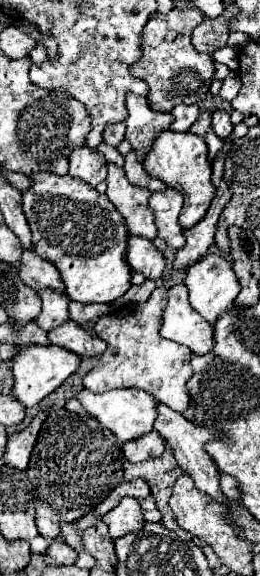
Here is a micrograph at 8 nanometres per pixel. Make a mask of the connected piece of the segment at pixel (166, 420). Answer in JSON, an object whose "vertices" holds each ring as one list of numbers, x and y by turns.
{"vertices":[[159,405,159,417,155,419,155,431,159,435,163,435,163,441,171,447,179,467,183,473,187,473,193,481,195,487,199,487,199,491,211,495,215,501,225,503,225,497,219,491,219,479,217,479,217,467,213,463,213,459,207,455,207,451,203,449,203,445,217,433,215,429,205,429,205,427,197,427,195,423,187,421,181,413,169,409,167,405]]}

